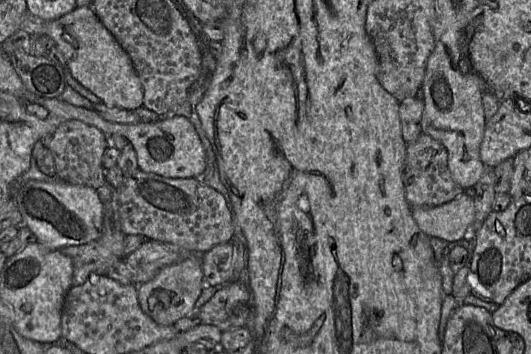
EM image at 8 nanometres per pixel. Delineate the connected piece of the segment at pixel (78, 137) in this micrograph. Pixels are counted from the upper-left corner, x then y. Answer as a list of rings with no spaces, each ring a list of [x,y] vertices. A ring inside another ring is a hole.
[[[79,120],[62,121],[49,145],[56,176],[70,184],[99,189],[106,182],[103,155],[109,147],[109,138],[99,129]]]

